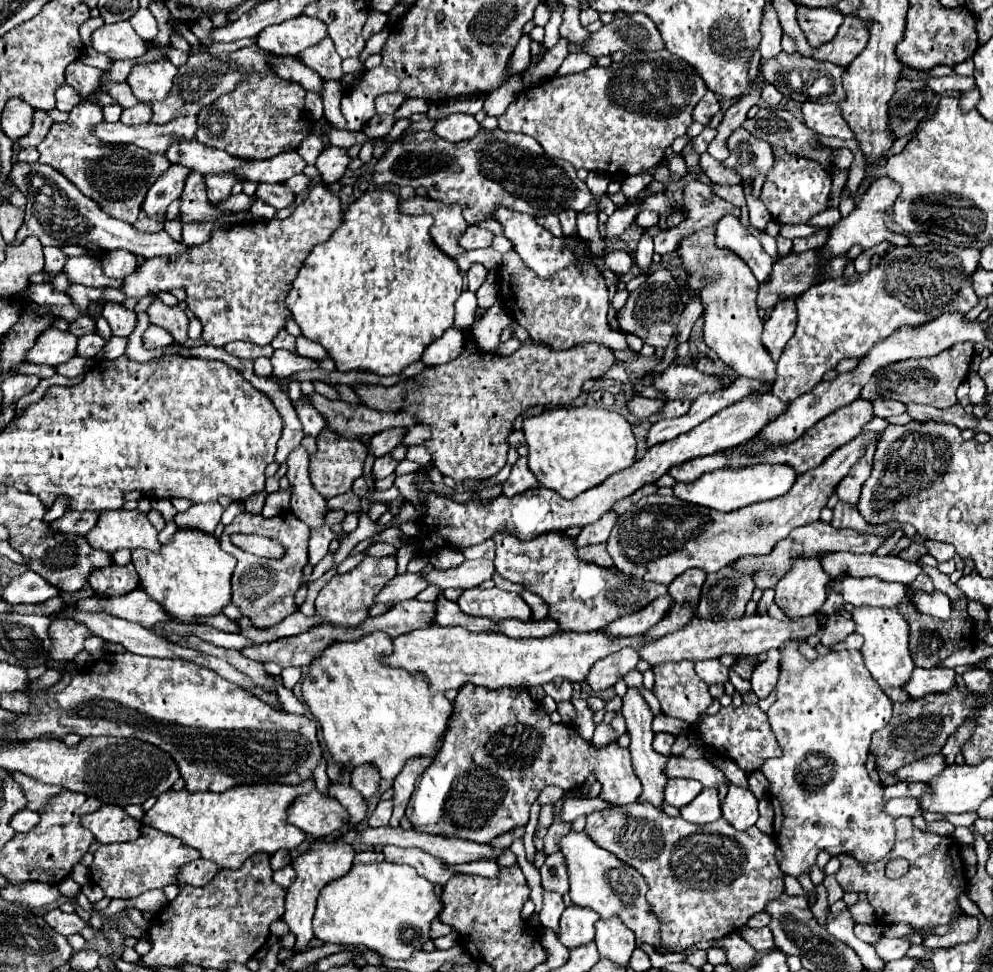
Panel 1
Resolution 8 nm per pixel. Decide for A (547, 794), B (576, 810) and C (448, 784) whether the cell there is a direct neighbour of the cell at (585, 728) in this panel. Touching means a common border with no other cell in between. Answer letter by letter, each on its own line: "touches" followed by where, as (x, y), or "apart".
A: apart
B: apart
C: touches (579, 733)

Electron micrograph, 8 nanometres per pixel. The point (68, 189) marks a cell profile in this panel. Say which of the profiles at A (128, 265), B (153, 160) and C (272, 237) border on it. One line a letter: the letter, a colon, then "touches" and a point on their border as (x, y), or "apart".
A: touches (125, 249)
B: touches (83, 193)
C: touches (167, 255)

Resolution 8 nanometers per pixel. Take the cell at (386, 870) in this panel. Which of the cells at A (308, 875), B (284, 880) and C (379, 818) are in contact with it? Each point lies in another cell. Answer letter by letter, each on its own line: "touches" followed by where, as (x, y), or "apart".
A: touches (319, 896)
B: apart
C: apart

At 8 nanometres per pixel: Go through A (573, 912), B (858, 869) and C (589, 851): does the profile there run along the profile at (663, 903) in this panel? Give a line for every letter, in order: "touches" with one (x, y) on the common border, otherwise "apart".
A: apart
B: apart
C: touches (639, 873)

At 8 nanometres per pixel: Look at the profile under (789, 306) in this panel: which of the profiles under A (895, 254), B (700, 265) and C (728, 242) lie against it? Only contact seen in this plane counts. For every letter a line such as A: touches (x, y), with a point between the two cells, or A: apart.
A: touches (793, 332)
B: touches (765, 345)
C: apart

